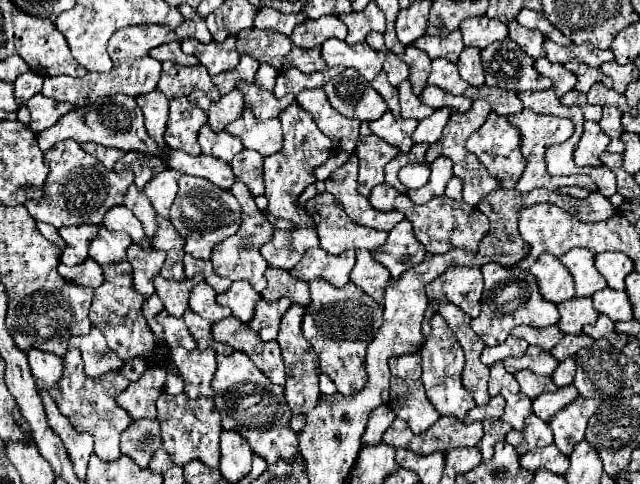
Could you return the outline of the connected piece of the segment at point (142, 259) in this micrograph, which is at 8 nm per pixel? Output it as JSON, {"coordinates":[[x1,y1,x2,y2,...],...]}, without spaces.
{"coordinates":[[133,244,127,250,127,260,133,266,133,288,135,288,135,292,139,292,145,298,155,294,153,278,159,274,159,270,165,262,165,254,155,252,155,250,143,250,143,248]]}

